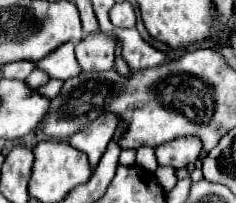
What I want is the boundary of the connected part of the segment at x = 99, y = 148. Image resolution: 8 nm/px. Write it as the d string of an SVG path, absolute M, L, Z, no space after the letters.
M113 113L101 115L99 119L91 121L91 125L87 125L83 131L75 133L69 139L69 145L87 153L91 167L95 167L99 163L101 155L105 153L107 143L111 141L115 129L117 129L117 117Z

